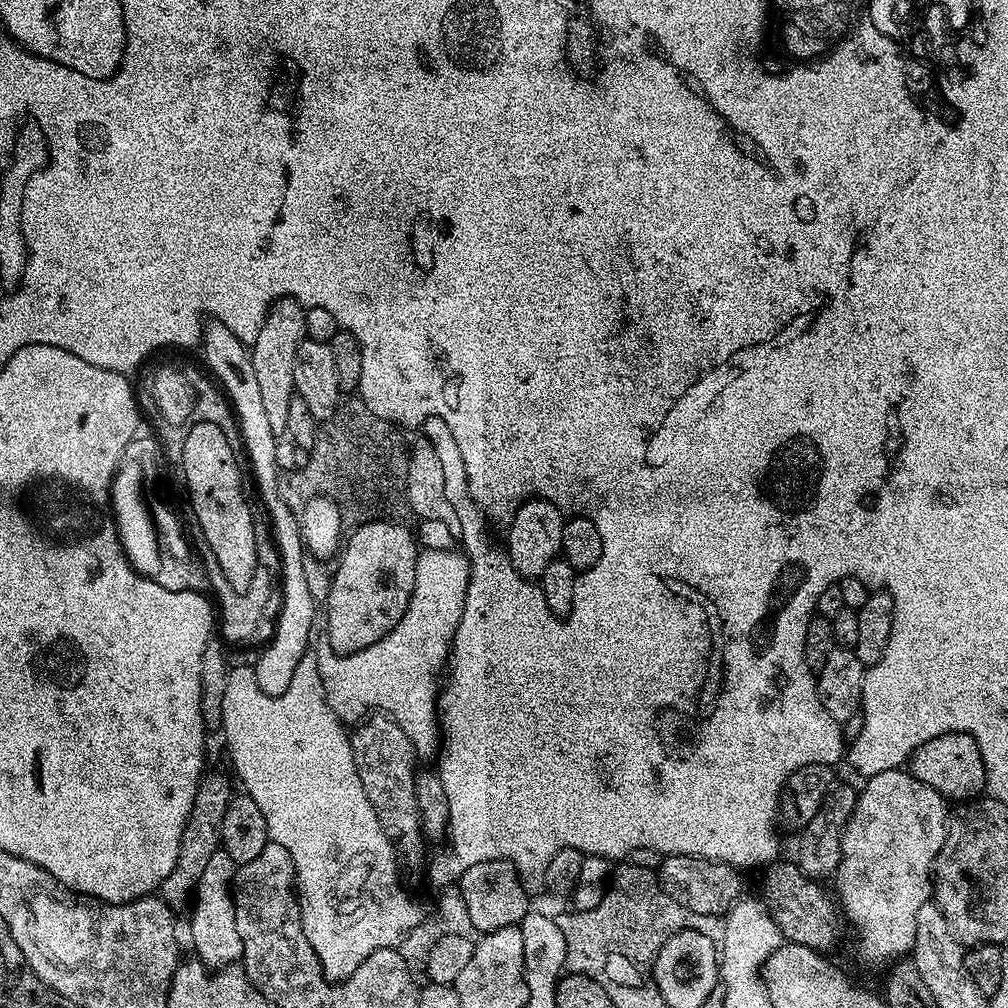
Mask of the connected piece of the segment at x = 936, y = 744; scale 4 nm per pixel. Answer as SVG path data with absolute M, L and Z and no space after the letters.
M947 732L921 742L912 751L910 771L914 778L918 778L918 782L926 782L926 786L930 786L938 795L943 796L945 801L975 800L986 788L986 770L980 750L978 742L974 742L969 732Z

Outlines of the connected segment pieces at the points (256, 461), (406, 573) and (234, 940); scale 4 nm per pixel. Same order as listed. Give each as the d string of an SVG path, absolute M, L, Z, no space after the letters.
M209 319L205 323L203 339L204 360L209 368L207 371L222 389L235 413L236 422L240 425L240 439L244 442L244 453L248 456L258 495L270 521L272 539L279 552L280 564L282 569L284 568L284 601L280 604L276 633L272 636L272 644L266 645L264 653L254 661L258 686L267 696L277 696L286 690L286 686L290 686L290 678L294 678L294 670L298 662L304 657L305 652L309 651L310 641L314 636L312 623L316 620L318 601L310 598L310 589L306 586L306 577L302 571L304 556L303 549L298 545L302 538L302 534L299 533L298 518L282 498L282 471L275 464L278 434L270 430L270 422L264 413L258 377L254 374L254 362L249 345L243 344L232 333L230 326L214 319Z
M404 524L398 528L391 528L391 526L380 526L373 529L363 528L362 530L358 530L357 537L350 538L348 552L342 554L342 562L335 565L332 573L330 594L326 601L326 607L328 607L328 629L326 629L326 635L335 652L347 654L349 652L357 652L358 650L366 650L366 646L374 646L374 642L378 642L386 634L390 634L390 630L394 630L394 626L398 626L402 614L406 614L406 606L410 602L410 594L414 594L414 574L416 573L416 558L418 555L417 537L414 535L413 529L409 528Z
M217 850L210 854L210 863L202 878L198 878L196 894L190 904L192 912L192 948L195 955L203 964L215 970L227 968L237 963L243 957L242 938L238 938L238 922L236 921L236 907L232 901L232 889L236 879L238 865L230 854Z

